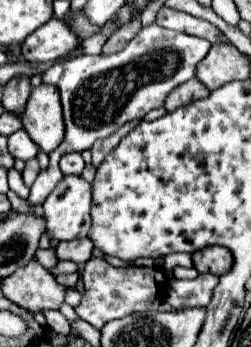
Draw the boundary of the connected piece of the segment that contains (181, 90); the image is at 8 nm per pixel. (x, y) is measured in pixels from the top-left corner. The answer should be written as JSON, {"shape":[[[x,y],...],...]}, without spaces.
{"shape":[[[192,79],[192,81],[186,81],[182,85],[178,85],[170,95],[168,95],[168,101],[166,101],[166,111],[174,111],[194,99],[204,99],[208,97],[208,89],[204,83],[200,83],[198,79]]]}

